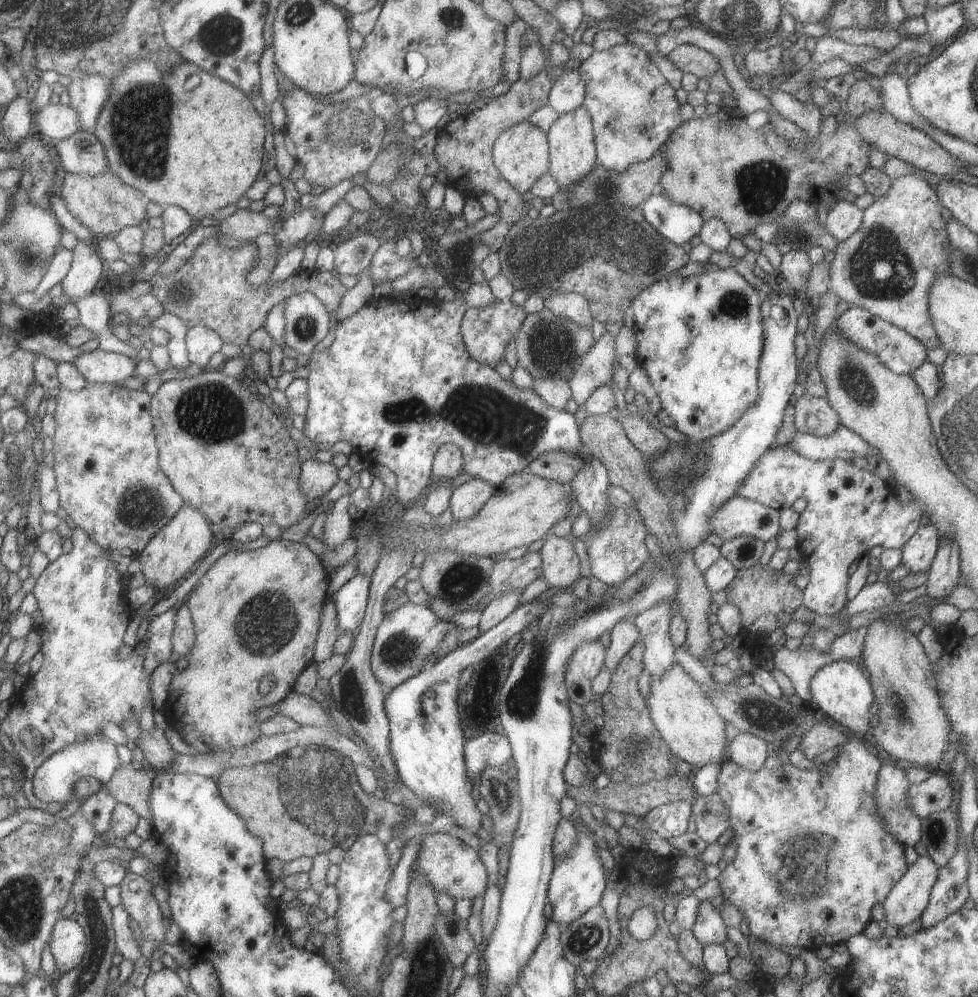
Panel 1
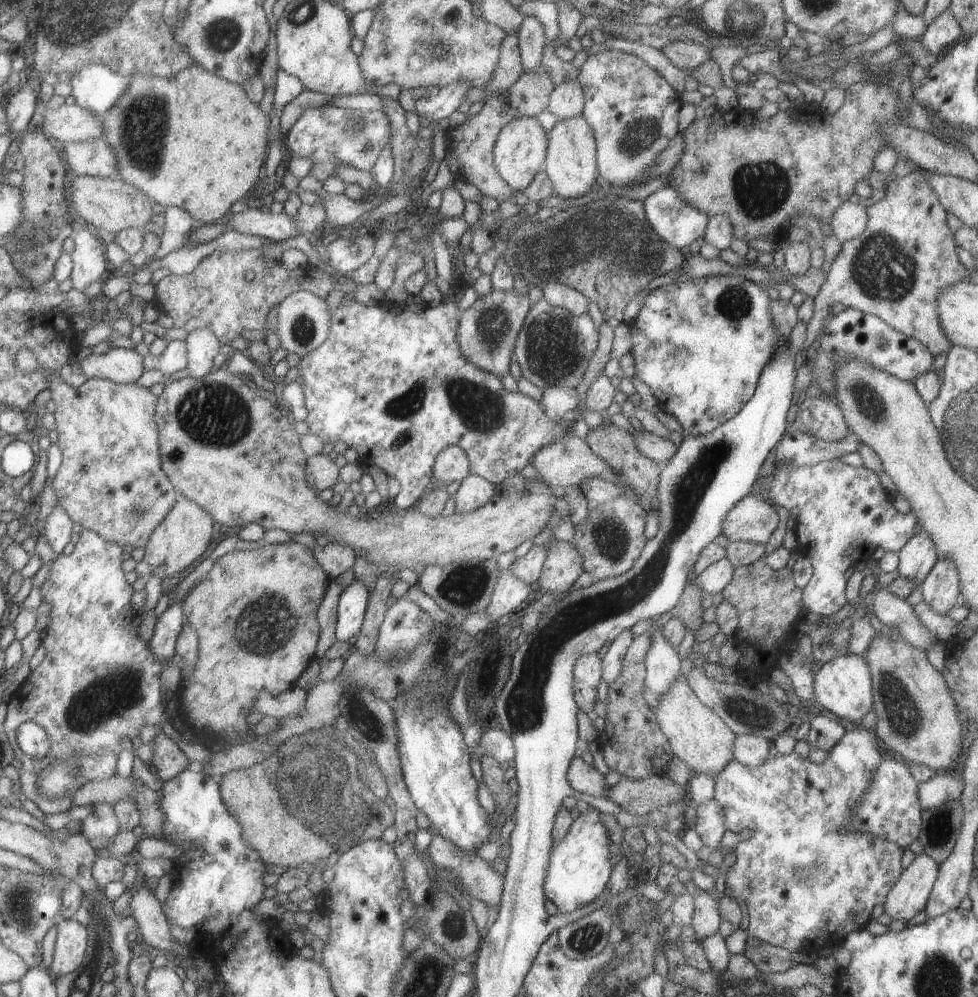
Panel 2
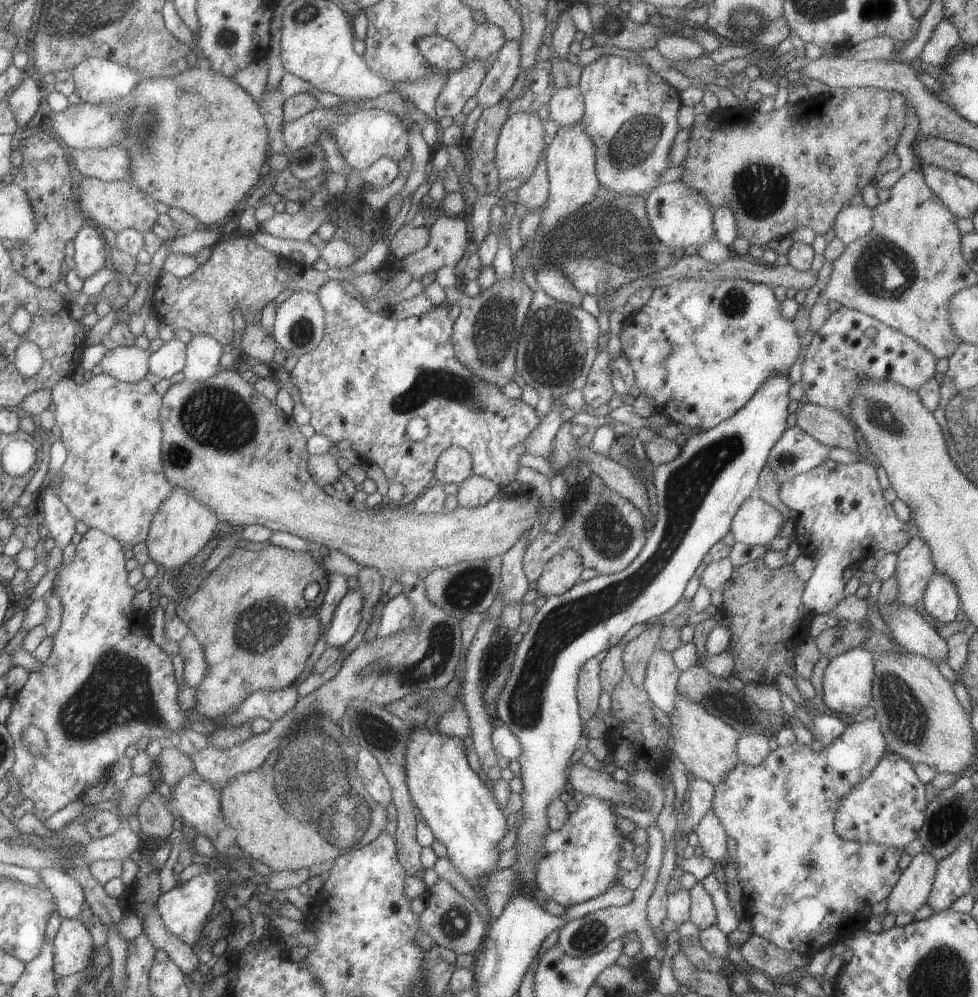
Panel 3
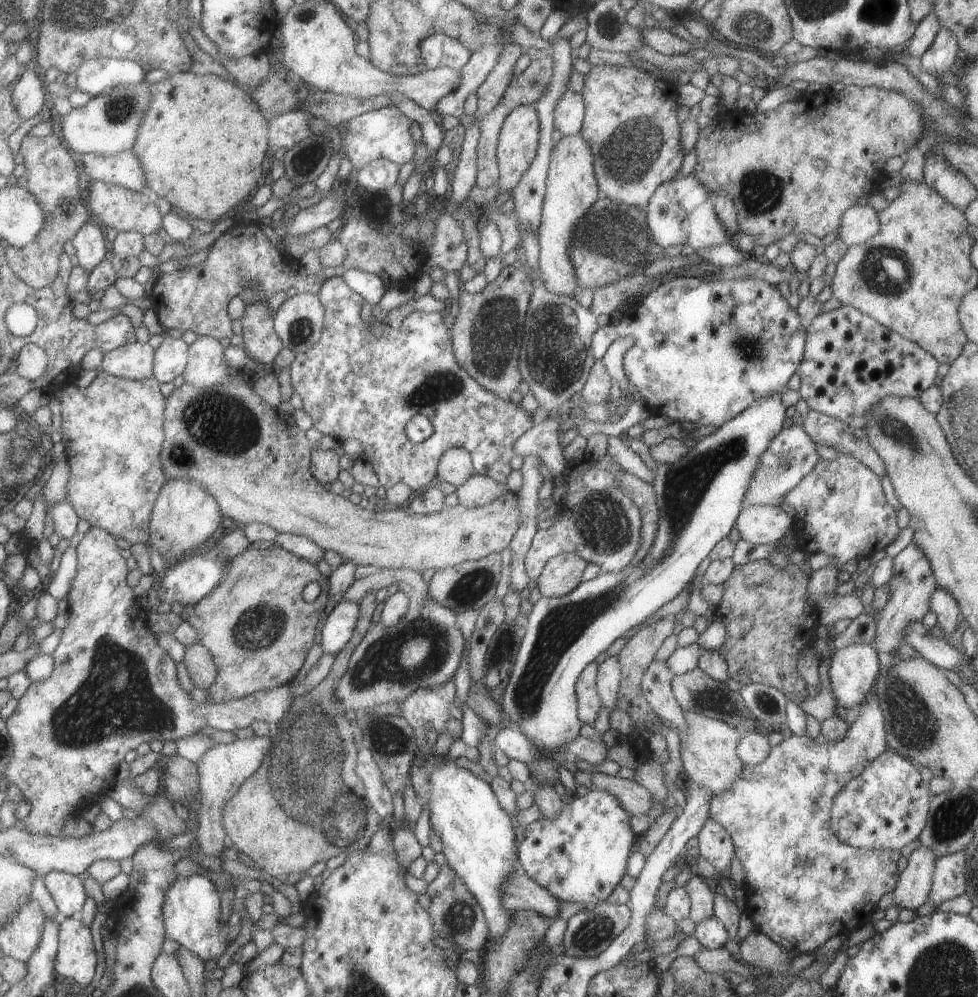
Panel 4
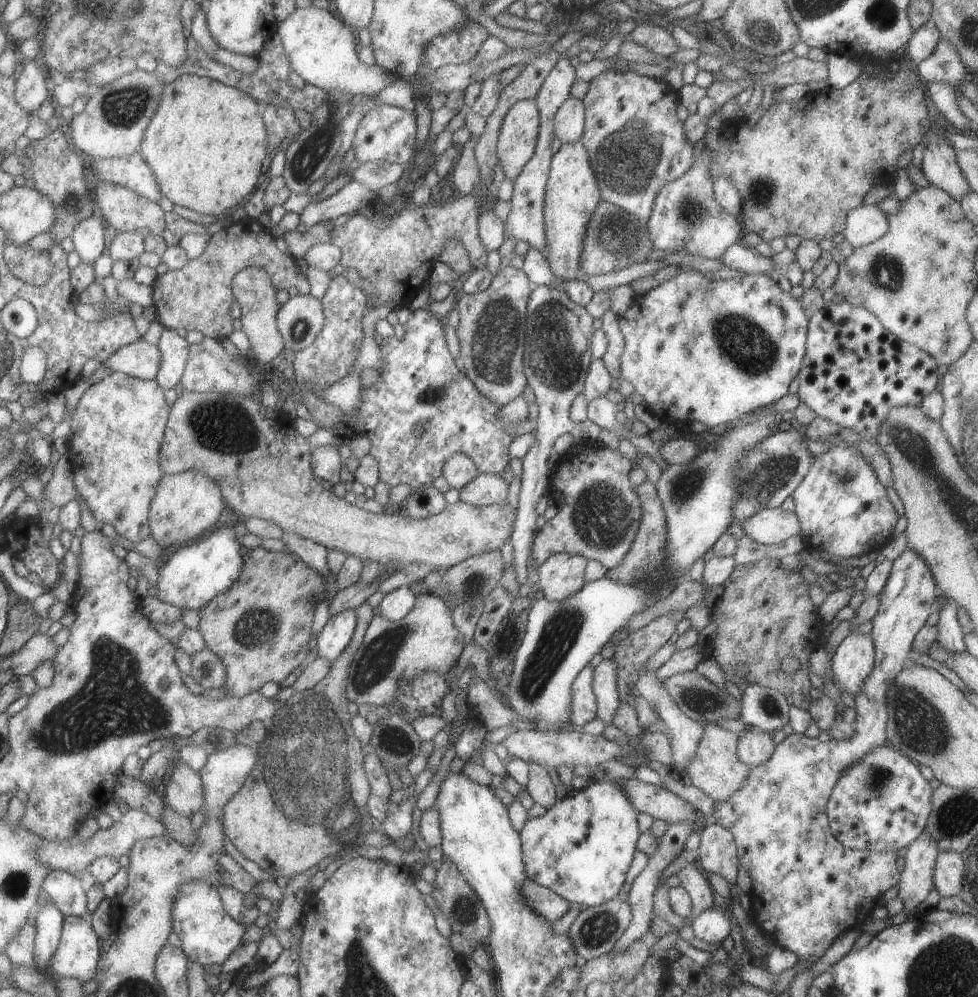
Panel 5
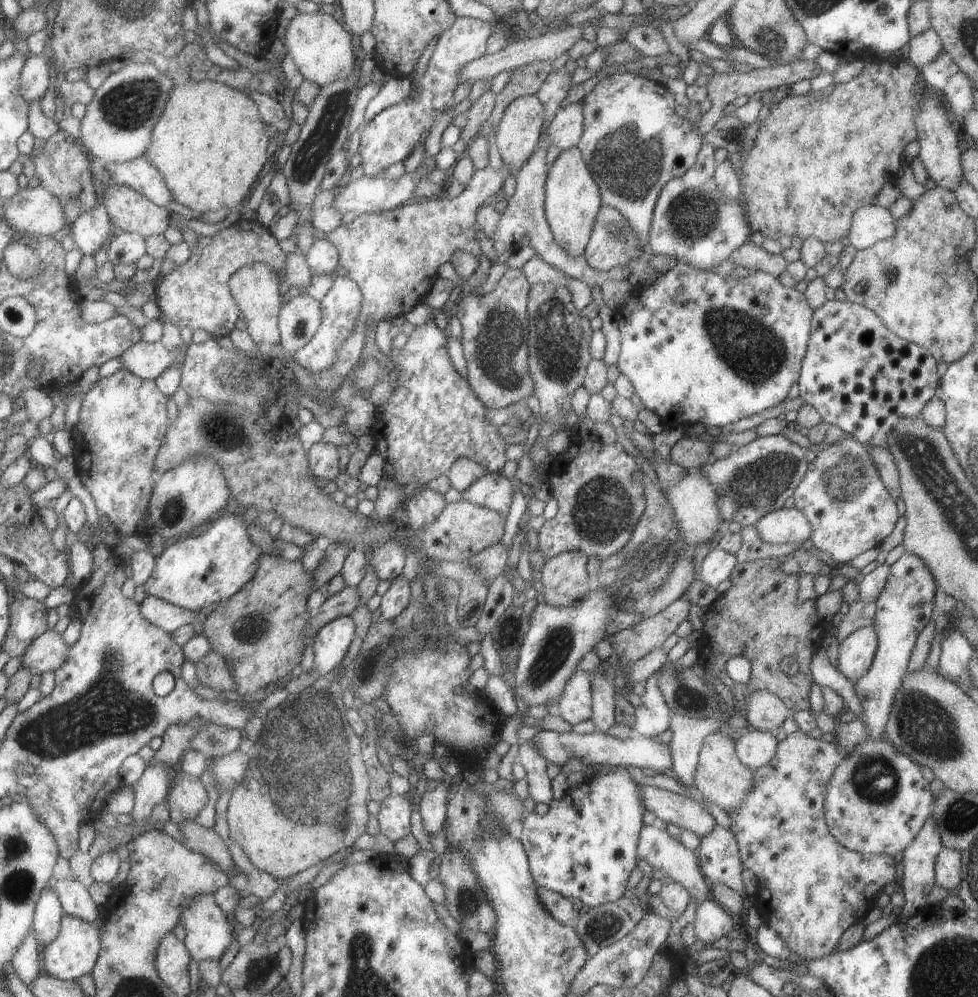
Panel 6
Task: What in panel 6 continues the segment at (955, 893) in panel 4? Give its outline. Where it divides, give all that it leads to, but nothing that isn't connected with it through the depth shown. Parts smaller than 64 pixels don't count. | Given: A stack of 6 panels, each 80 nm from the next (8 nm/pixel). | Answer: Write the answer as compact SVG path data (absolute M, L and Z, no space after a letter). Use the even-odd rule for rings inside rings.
M941 847L934 860L934 881L949 894L956 894L960 880L960 852Z

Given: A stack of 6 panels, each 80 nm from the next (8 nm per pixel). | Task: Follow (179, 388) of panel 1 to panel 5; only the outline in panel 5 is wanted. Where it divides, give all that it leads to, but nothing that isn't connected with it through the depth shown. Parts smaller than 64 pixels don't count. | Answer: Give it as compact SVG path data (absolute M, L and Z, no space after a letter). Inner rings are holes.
M183 389L171 404L164 426L163 440L158 452L158 463L164 475L179 474L190 469L210 478L220 490L225 508L235 512L240 520L251 517L266 520L278 526L282 532L312 540L329 550L338 550L356 556L363 564L377 562L379 566L394 563L405 566L407 563L424 564L443 571L467 557L477 556L489 551L500 550L510 538L514 527L513 507L505 502L484 507L457 501L437 514L414 519L398 511L370 513L360 504L351 505L343 497L337 497L317 483L310 465L308 442L291 425L289 428L279 422L278 411L268 409L261 401L251 395L235 393L200 393Z

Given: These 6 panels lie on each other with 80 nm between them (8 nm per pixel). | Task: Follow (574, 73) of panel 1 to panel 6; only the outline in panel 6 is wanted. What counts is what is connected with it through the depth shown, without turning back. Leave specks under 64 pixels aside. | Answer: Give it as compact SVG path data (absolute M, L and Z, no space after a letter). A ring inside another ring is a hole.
M581 102L565 105L555 113L548 126L550 144L564 151L575 147L582 133L583 113Z

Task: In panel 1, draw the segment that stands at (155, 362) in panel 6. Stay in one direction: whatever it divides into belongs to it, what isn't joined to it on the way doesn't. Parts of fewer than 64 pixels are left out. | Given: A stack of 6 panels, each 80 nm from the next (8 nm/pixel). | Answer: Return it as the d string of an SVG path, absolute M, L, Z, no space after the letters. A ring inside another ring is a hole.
M97 348L79 353L71 364L87 383L119 384L129 376L134 376L134 362L121 353L108 353Z

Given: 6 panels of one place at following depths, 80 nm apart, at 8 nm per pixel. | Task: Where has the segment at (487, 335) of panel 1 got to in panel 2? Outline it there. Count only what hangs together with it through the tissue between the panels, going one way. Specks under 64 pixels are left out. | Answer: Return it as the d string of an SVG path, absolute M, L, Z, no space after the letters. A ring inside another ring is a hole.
M491 290L484 297L475 299L462 311L457 323L456 339L462 356L479 369L501 378L508 371L518 332L529 309L527 296L518 296L514 290Z

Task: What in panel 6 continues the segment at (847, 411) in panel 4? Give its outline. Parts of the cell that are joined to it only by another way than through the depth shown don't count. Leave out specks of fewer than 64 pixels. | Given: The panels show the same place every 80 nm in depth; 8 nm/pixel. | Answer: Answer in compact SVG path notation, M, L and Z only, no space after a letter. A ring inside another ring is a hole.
M826 300L812 311L805 356L800 362L798 395L803 403L819 413L827 426L839 426L845 435L853 437L865 447L886 448L886 438L896 425L897 418L914 419L925 403L937 394L940 377L937 376L936 363L922 346L895 336L875 313L863 305L847 300Z

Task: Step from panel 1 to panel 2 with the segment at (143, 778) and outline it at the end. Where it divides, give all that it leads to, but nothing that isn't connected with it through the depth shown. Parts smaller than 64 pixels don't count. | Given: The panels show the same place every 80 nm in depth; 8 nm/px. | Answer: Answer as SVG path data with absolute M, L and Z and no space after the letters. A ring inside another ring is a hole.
M111 775L100 781L87 781L74 790L71 806L87 806L94 802L106 802L112 806L119 802L131 801L140 816L140 825L144 828L144 836L160 836L163 813L156 803L157 793L147 787L137 777L120 777Z

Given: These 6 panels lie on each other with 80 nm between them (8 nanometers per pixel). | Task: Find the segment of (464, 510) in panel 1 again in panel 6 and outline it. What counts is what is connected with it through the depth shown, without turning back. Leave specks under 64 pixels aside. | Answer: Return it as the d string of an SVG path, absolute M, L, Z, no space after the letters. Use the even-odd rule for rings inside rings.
M485 473L484 476L478 478L468 488L464 488L461 492L461 498L464 501L469 501L477 506L484 506L485 508L494 510L499 514L502 514L505 518L507 510L509 510L509 504L511 502L512 488L509 479L505 479L501 473Z

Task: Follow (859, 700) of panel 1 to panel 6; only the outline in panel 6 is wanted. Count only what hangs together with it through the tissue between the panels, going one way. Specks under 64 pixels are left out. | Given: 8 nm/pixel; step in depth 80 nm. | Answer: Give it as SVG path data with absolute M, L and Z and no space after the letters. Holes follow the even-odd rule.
M871 625L864 626L849 633L839 642L836 669L855 684L871 666L877 637Z

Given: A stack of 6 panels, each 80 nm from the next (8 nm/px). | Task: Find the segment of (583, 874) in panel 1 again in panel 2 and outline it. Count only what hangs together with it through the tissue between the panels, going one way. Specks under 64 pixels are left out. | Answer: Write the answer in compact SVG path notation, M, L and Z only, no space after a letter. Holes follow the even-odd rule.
M591 809L587 814L579 815L569 825L566 835L558 842L552 844L548 867L546 868L546 877L543 883L544 895L557 908L559 914L577 913L579 907L592 903L596 898L603 896L607 887L607 879L611 872L612 866L607 858L610 854L607 851L607 843L610 842L605 827L599 820L597 809Z

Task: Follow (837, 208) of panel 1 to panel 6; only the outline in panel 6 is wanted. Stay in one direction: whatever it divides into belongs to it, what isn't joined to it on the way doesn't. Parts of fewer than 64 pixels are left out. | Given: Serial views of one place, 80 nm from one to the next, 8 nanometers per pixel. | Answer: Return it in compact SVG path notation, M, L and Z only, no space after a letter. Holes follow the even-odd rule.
M871 204L853 211L846 237L849 244L858 251L878 240L892 237L894 232L894 218L889 211Z

